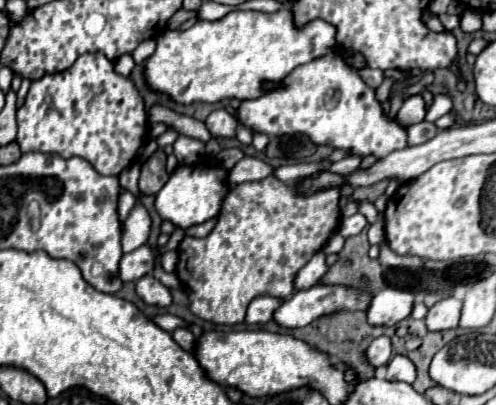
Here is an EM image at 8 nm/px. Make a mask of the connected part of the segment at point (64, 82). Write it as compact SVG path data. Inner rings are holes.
M82 54L64 74L46 74L30 84L24 104L18 108L18 146L22 152L56 152L62 158L80 156L100 174L118 176L138 160L138 150L148 140L148 114L144 98L134 82L114 70L104 54Z

